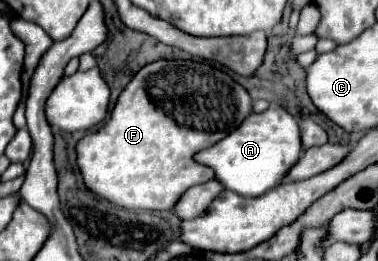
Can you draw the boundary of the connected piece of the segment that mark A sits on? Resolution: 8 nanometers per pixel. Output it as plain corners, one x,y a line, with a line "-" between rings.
272,105
262,113
252,113
236,131
220,143
198,151
194,159
196,163
212,167
214,177
224,185
224,189
240,195
264,195
282,183
288,169
298,161
300,151
300,127
296,117
286,109

